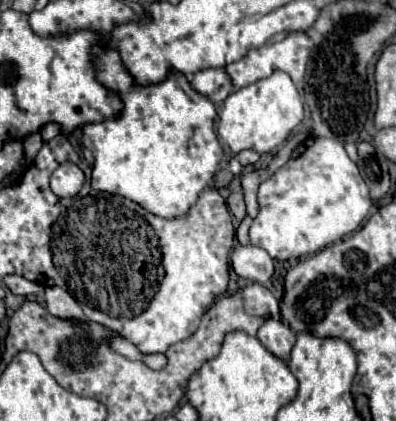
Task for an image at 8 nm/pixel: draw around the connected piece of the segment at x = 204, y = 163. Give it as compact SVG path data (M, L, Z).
M93 47L93 55L97 63L97 79L103 85L119 91L125 109L121 117L115 121L103 121L97 125L83 127L83 145L89 147L95 157L91 187L97 191L107 191L131 199L149 213L159 217L169 219L187 213L187 209L197 201L197 195L203 191L203 187L212 184L217 165L223 157L223 149L213 131L215 115L217 115L215 105L205 95L191 89L189 81L182 73L173 72L169 79L157 85L137 87L123 69L117 51L105 47Z

